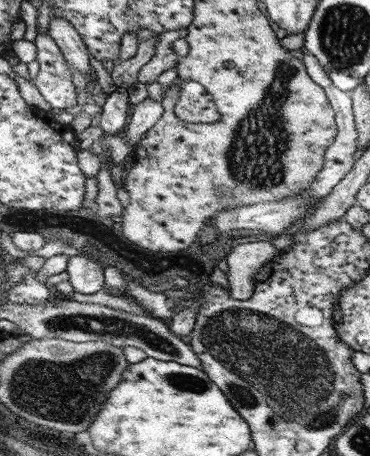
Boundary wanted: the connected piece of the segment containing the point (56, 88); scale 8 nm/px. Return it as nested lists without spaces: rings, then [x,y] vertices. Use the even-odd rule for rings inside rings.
[[[49,33],[37,35],[34,41],[39,63],[37,77],[32,80],[45,101],[57,109],[69,109],[79,103],[77,87],[73,81],[71,67]]]

